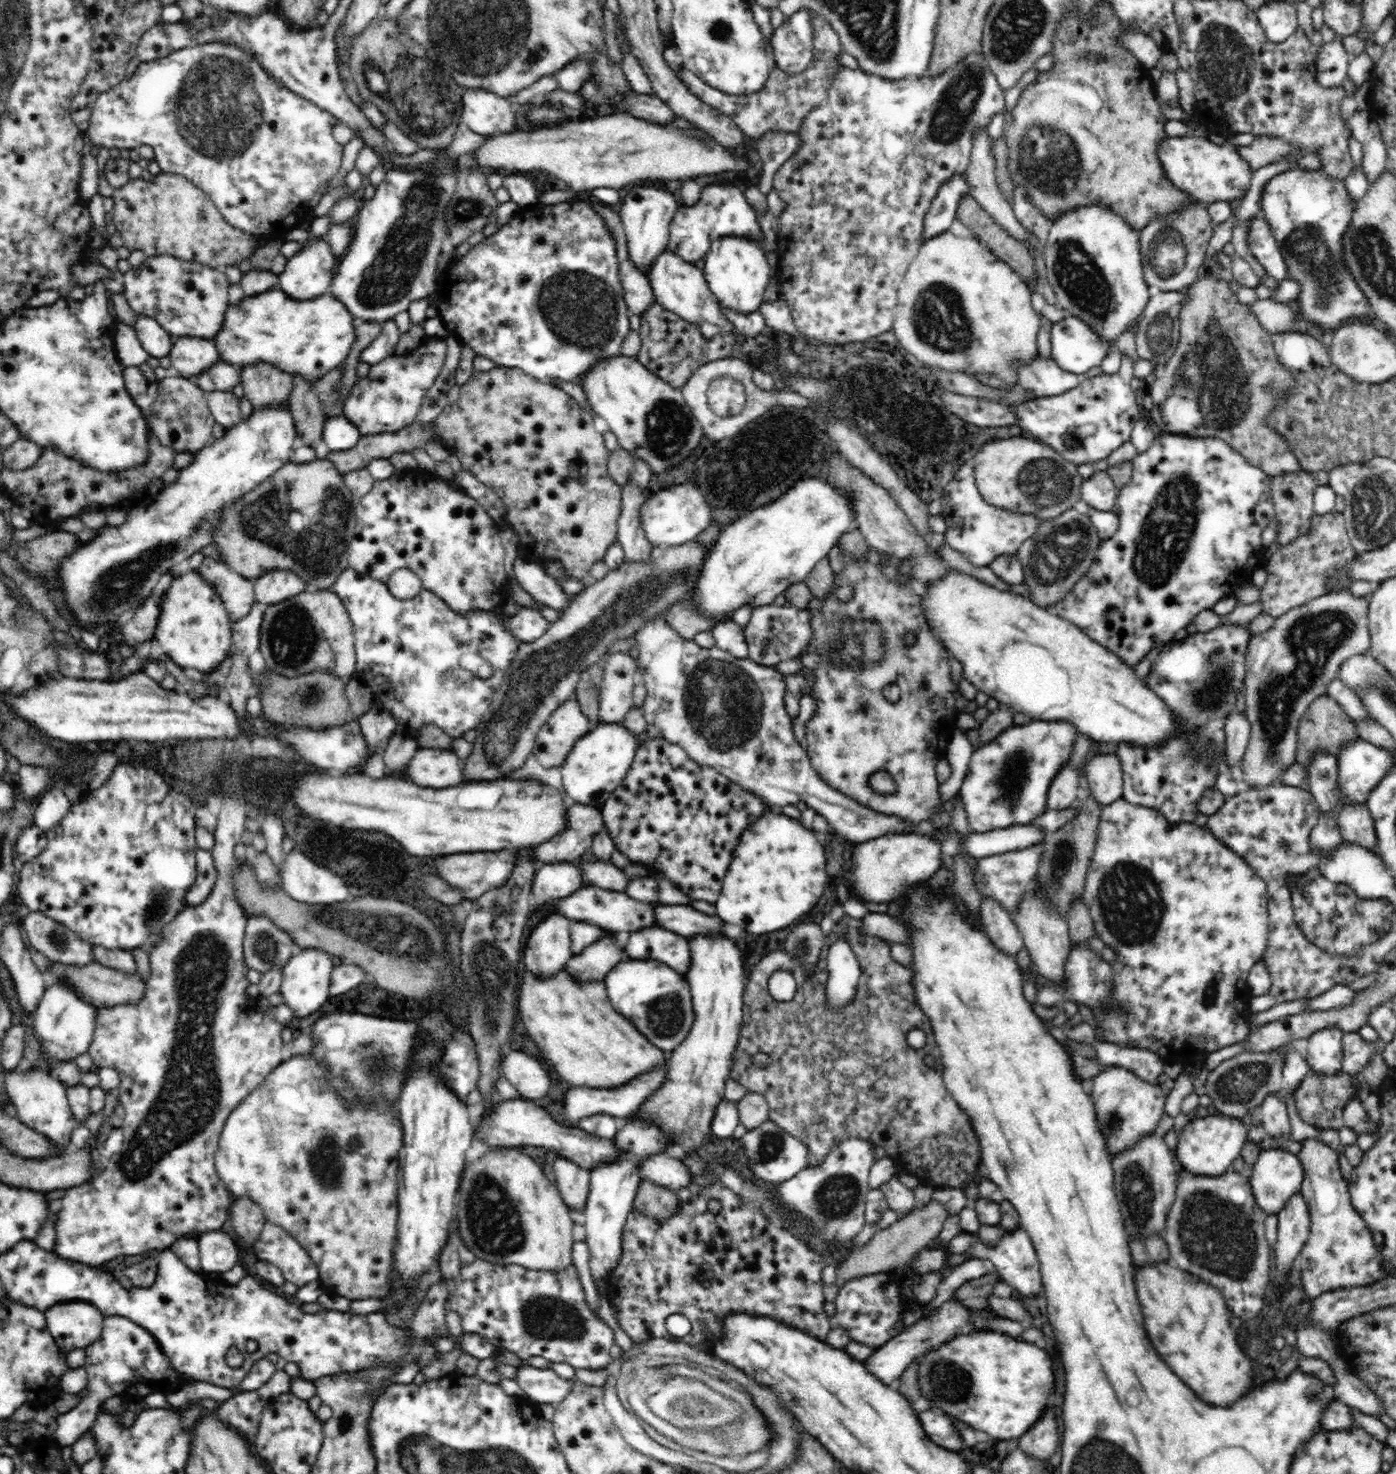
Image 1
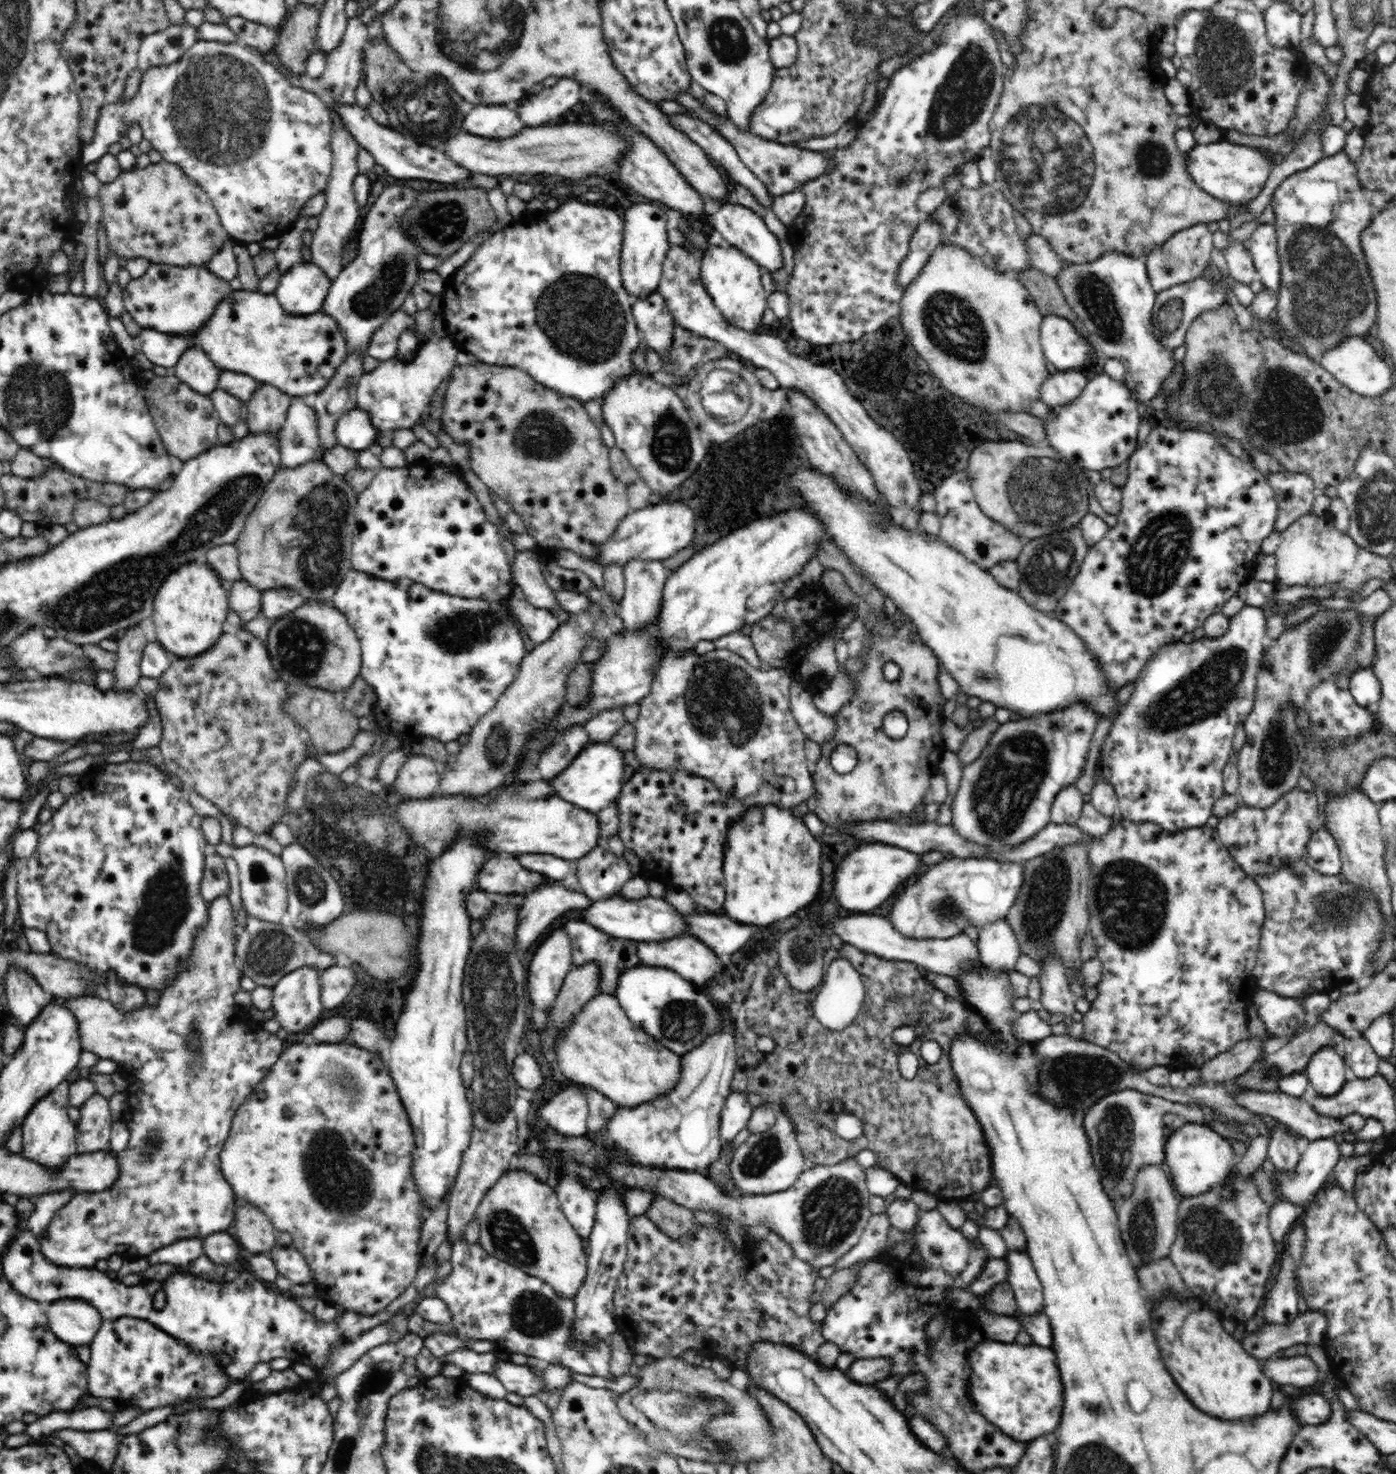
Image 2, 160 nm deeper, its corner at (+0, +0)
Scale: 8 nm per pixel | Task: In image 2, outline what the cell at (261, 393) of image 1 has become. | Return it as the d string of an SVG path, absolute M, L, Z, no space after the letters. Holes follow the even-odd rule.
M261 383L247 402L249 434L280 434L294 397L296 396L290 396L274 385Z

